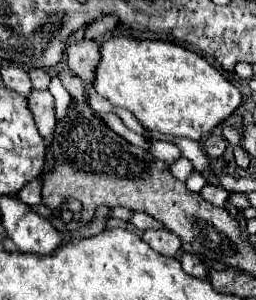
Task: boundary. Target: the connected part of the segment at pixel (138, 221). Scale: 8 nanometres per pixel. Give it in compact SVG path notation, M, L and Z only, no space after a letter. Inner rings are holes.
M133 213L131 219L129 219L129 223L131 223L135 229L139 229L139 231L147 231L147 229L163 229L163 225L159 225L159 221L151 219L151 217L145 215L145 213Z

